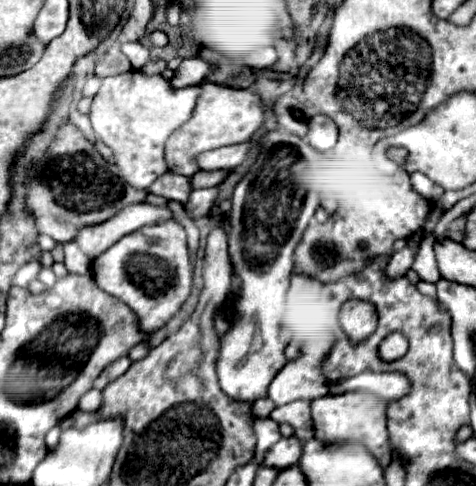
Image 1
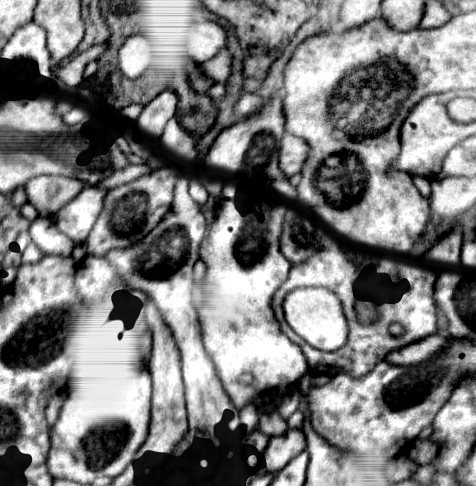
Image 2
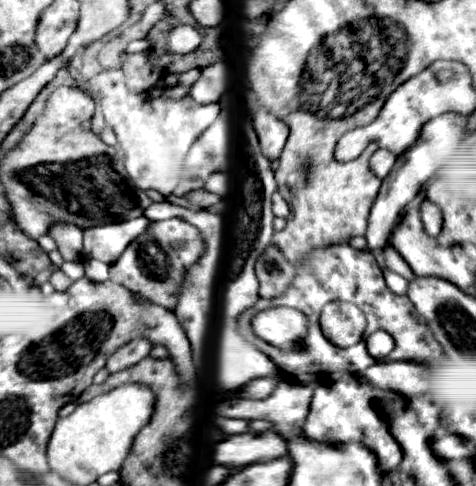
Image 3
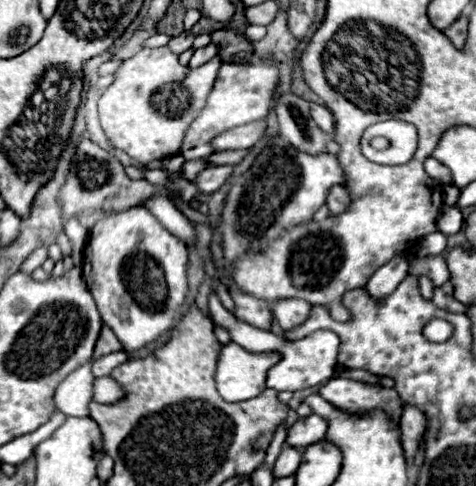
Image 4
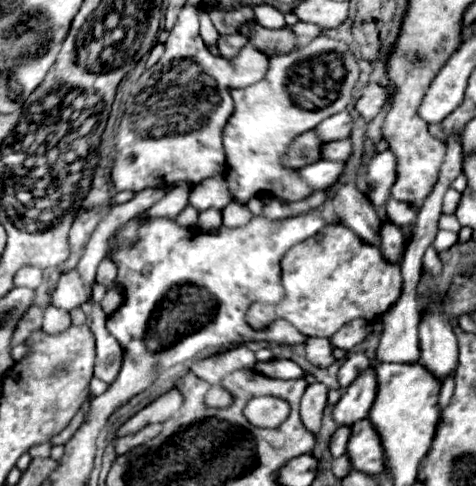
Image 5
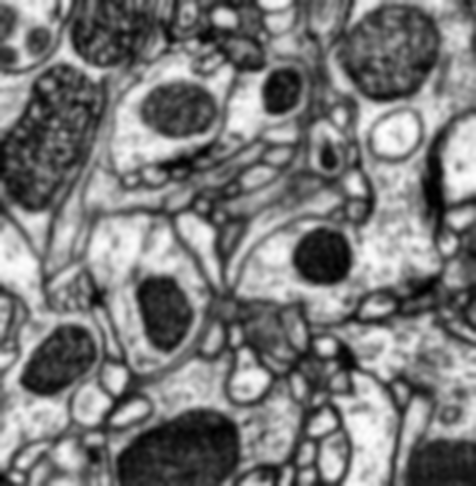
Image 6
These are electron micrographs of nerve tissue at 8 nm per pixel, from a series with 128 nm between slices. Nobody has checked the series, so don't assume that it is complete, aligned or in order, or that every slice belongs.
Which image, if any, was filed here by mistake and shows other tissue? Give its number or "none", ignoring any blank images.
none

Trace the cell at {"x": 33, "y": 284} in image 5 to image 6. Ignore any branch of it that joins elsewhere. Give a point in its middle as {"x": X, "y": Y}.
{"x": 60, "y": 351}

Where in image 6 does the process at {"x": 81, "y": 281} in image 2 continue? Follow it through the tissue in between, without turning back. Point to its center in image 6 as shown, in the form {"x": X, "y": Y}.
{"x": 115, "y": 376}

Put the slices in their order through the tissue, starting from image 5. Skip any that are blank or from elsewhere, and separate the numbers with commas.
5, 6, 4, 1, 3, 2

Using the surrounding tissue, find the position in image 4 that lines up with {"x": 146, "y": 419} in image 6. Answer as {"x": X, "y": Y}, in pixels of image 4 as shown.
{"x": 145, "y": 408}

